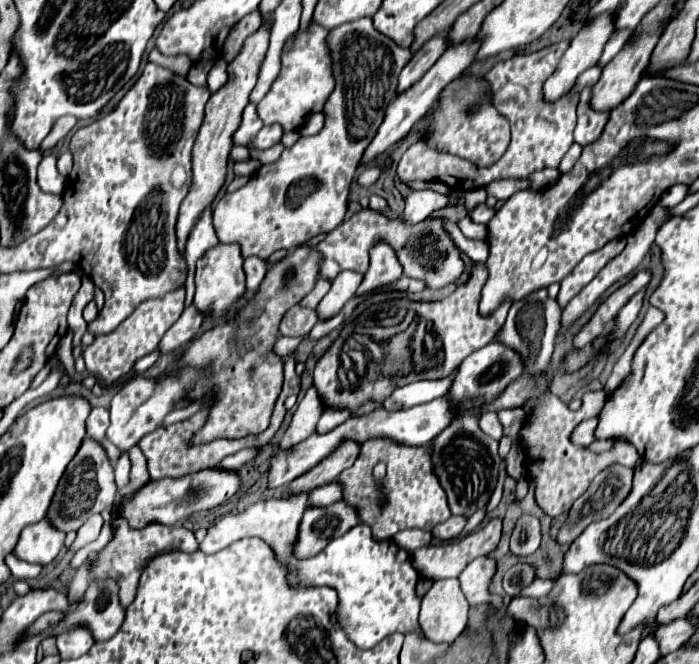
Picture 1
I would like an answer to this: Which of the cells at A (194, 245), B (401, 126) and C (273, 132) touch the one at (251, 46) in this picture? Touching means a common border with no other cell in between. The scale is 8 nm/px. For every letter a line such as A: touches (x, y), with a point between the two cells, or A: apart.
A: touches (193, 226)
B: apart
C: apart

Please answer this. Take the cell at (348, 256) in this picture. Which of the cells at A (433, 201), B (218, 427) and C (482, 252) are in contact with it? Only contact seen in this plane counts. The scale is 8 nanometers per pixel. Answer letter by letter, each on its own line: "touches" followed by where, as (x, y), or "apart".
A: touches (420, 220)
B: touches (322, 260)
C: touches (450, 236)

